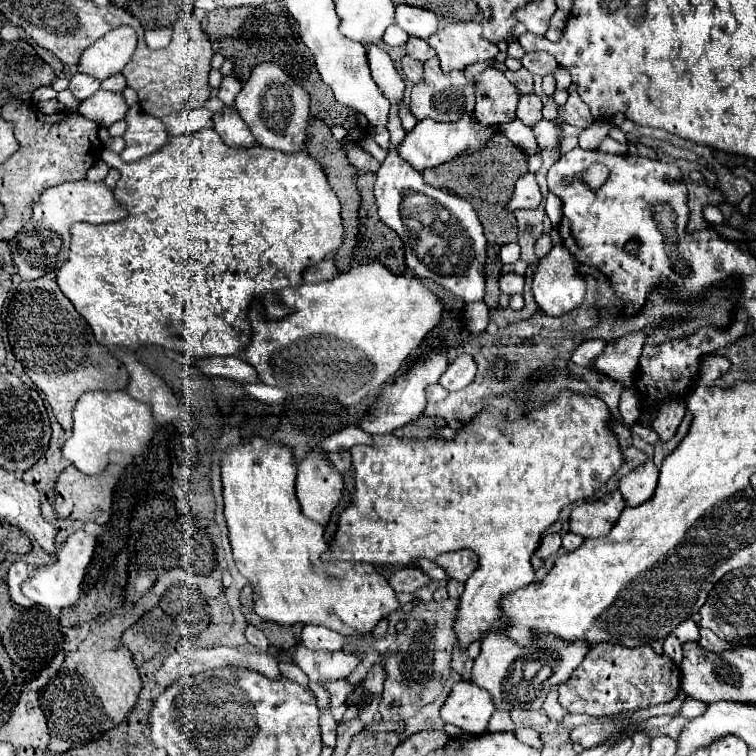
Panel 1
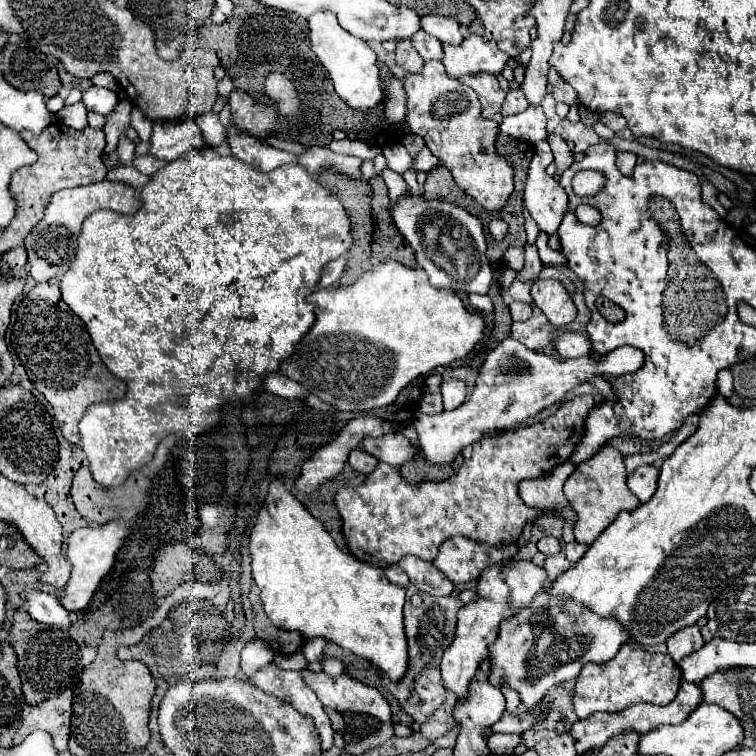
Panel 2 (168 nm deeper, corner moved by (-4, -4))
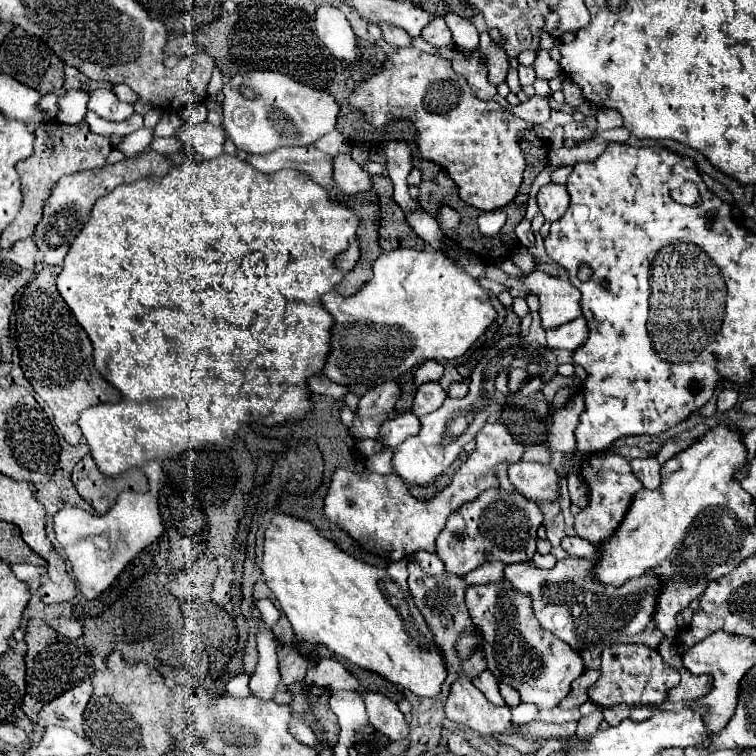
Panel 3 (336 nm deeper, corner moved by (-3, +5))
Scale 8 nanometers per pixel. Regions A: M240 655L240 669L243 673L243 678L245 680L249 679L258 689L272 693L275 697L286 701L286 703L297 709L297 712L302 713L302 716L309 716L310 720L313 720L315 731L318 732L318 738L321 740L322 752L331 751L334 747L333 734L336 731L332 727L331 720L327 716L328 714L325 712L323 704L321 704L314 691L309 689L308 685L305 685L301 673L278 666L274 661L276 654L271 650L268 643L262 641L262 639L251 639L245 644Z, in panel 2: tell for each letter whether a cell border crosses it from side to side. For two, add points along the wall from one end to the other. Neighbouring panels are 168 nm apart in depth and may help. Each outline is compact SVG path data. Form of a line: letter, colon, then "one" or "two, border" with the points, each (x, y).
A: two, border (273, 660), (271, 659), (250, 673), (247, 676), (248, 678)

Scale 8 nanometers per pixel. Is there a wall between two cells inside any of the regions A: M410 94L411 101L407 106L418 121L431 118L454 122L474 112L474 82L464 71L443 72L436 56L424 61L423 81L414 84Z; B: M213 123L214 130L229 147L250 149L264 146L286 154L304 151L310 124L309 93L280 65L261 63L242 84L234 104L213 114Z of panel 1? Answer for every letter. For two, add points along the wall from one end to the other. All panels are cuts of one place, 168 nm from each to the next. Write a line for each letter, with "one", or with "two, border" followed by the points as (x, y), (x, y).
A: one
B: two, border (233, 105), (247, 125), (260, 145)

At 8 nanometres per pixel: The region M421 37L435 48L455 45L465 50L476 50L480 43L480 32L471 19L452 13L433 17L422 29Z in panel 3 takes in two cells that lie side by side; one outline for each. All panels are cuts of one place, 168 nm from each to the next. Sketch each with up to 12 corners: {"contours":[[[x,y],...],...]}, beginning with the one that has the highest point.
{"contours":[[[448,13],[443,17],[455,46],[476,50],[480,32],[471,19]],[[433,17],[421,37],[435,48],[455,45],[443,17]]]}

